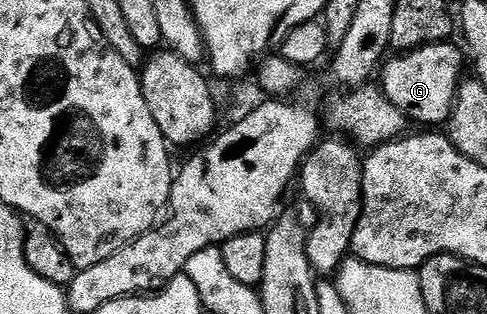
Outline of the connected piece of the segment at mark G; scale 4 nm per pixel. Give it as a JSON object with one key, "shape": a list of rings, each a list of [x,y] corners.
{"shape":[[[455,43],[422,45],[420,49],[412,49],[402,55],[395,55],[395,58],[392,56],[382,66],[383,93],[389,99],[389,103],[393,103],[393,107],[397,107],[397,111],[403,113],[408,122],[420,121],[423,124],[420,126],[423,127],[439,127],[450,121],[451,110],[455,108],[455,96],[459,90],[459,83],[465,77],[463,73],[465,53],[460,46],[459,49]]]}

